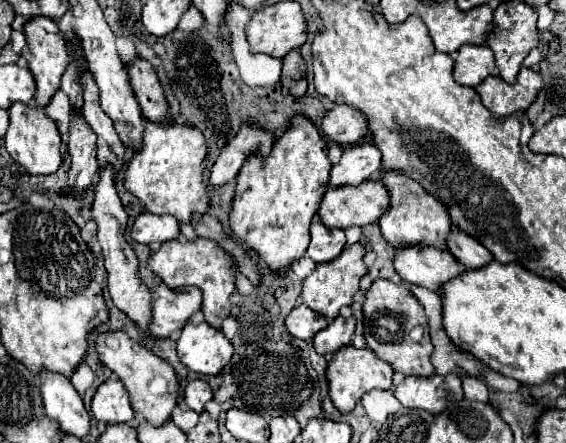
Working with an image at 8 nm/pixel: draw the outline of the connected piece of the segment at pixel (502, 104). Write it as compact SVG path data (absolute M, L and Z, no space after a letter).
M521 68L515 84L511 86L501 82L499 76L489 76L475 90L479 92L481 102L487 110L491 110L495 116L509 116L511 112L527 110L537 98L541 86L543 80L539 72L531 68Z

